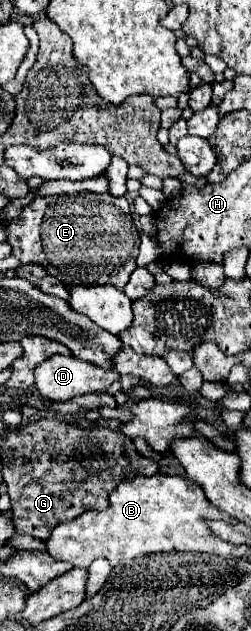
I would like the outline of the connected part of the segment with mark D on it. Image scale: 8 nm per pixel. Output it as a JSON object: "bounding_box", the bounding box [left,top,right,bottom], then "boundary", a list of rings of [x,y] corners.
{"bounding_box":[35,356,121,402],"boundary":[[[51,356],[45,362],[41,362],[35,368],[35,386],[45,400],[55,400],[55,402],[65,402],[71,400],[79,394],[91,394],[91,392],[105,392],[115,380],[121,376],[113,370],[101,370],[99,366],[93,366],[85,360],[79,360],[75,356]]]}

